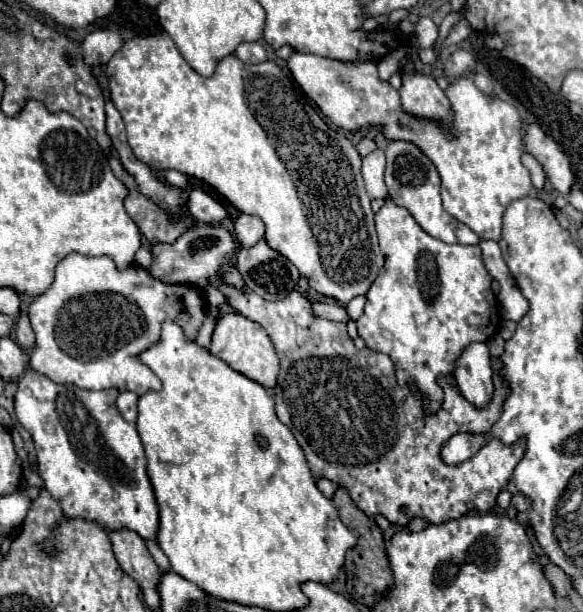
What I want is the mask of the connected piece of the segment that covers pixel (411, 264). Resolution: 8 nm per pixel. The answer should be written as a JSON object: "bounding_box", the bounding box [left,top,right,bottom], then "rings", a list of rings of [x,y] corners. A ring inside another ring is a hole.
{"bounding_box":[356,198,500,414],"rings":[[[386,198],[386,204],[376,214],[376,232],[384,254],[384,266],[366,294],[364,314],[356,322],[358,334],[370,350],[392,358],[398,384],[414,384],[428,400],[424,408],[426,414],[436,414],[444,400],[444,390],[438,384],[438,378],[454,376],[452,370],[456,368],[456,358],[460,358],[464,346],[472,342],[486,342],[500,330],[500,308],[490,290],[492,276],[486,272],[480,246],[444,244],[442,240],[432,238],[414,222],[408,210],[396,206],[390,198]]]}

